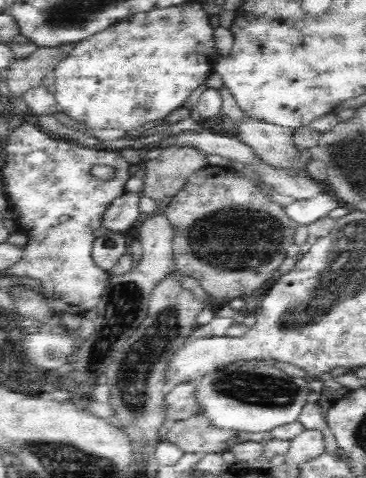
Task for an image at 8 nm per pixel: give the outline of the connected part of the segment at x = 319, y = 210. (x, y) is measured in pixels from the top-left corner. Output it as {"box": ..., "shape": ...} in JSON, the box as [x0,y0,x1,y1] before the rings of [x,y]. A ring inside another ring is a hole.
{"box":[285,192,341,226],"shape":[[[326,192],[322,196],[310,198],[310,200],[294,201],[286,206],[285,213],[290,220],[298,223],[298,226],[308,226],[320,218],[328,216],[331,210],[341,205],[338,198]]]}

